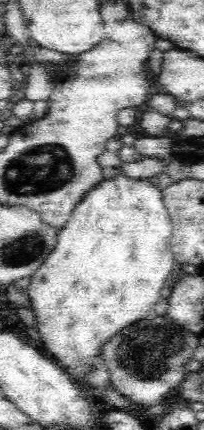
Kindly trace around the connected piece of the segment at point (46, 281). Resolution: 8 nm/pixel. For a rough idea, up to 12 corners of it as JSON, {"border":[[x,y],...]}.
{"border":[[120,171],[26,290],[77,388],[176,263],[161,190]]}

